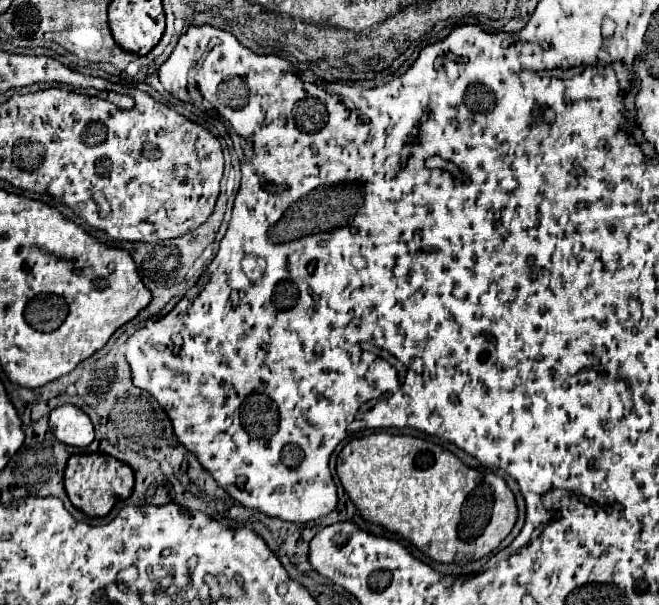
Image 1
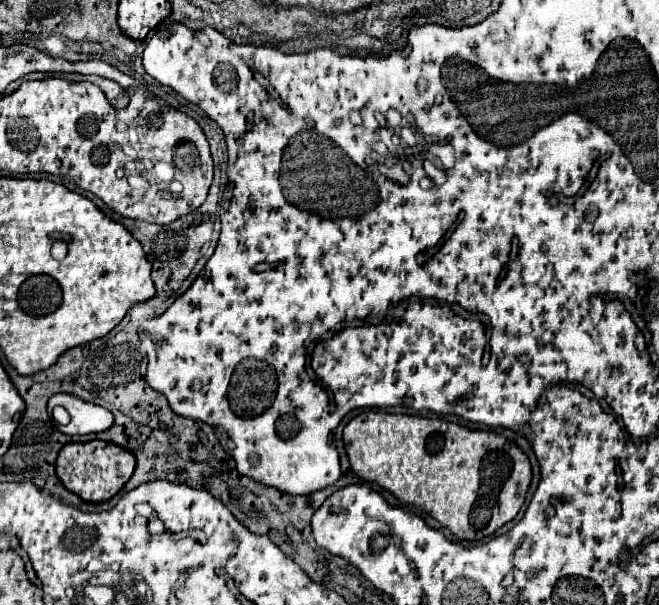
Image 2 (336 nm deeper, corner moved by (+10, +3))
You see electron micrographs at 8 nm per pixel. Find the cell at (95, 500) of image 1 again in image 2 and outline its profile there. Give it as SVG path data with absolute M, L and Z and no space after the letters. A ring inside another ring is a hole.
M88 441L88 443L68 443L62 447L56 459L56 473L62 485L90 503L104 503L112 499L134 473L134 455L114 443Z

